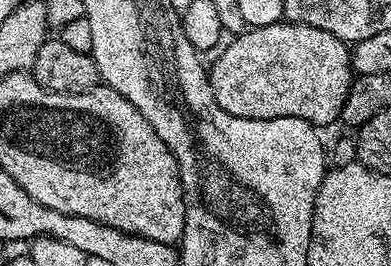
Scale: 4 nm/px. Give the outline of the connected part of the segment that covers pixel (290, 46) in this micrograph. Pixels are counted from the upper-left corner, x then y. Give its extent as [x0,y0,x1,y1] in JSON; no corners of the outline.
[207,20,355,128]

